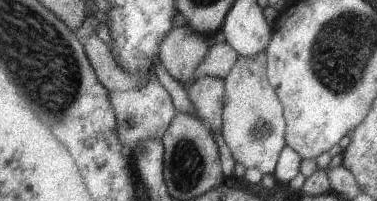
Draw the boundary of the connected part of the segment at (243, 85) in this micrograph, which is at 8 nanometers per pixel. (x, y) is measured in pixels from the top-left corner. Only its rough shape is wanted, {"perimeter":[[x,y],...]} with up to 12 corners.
{"perimeter":[[267,50],[226,80],[223,138],[236,162],[274,174],[284,102]]}

